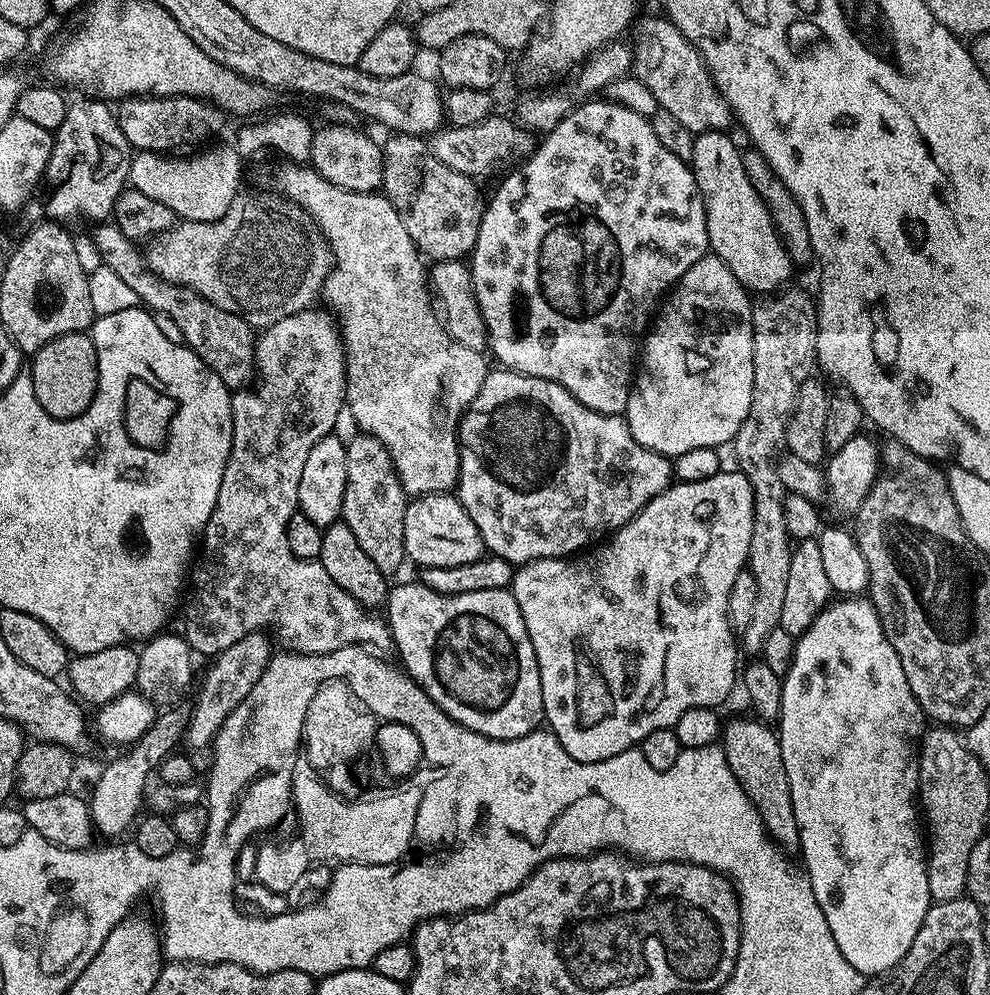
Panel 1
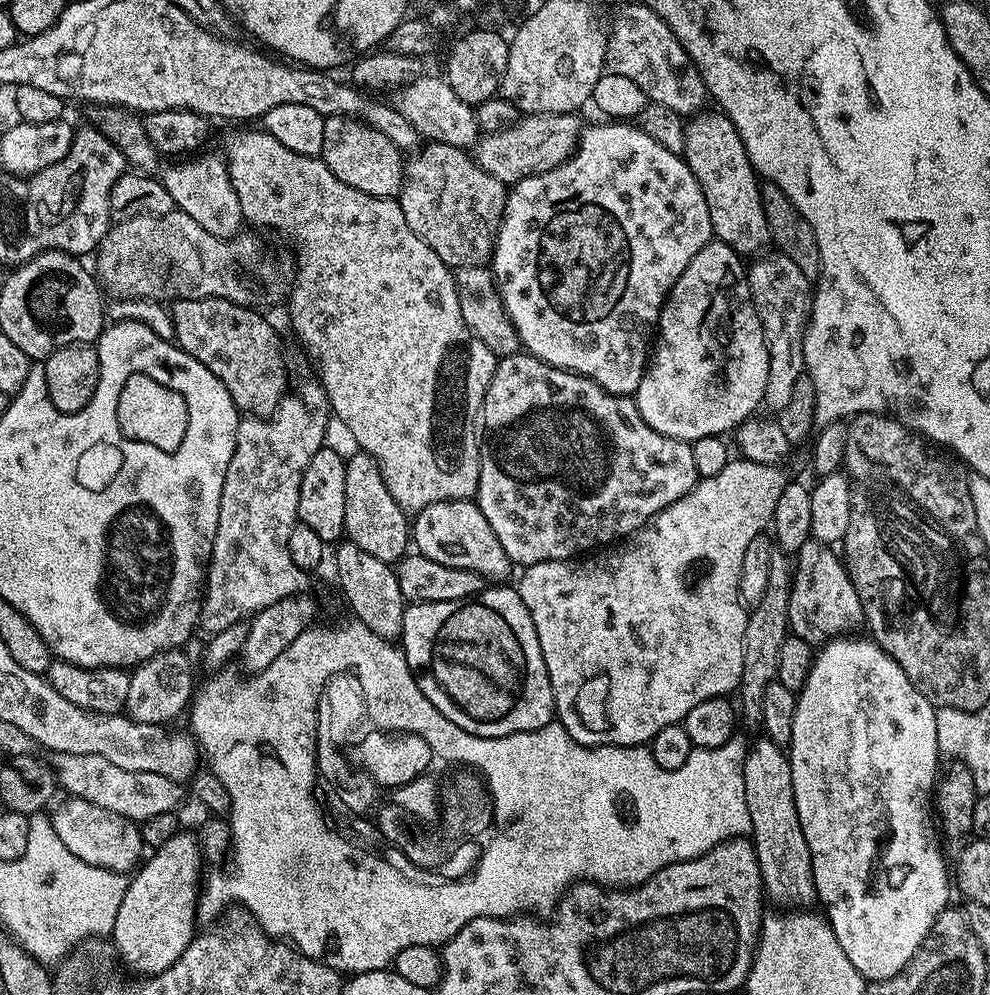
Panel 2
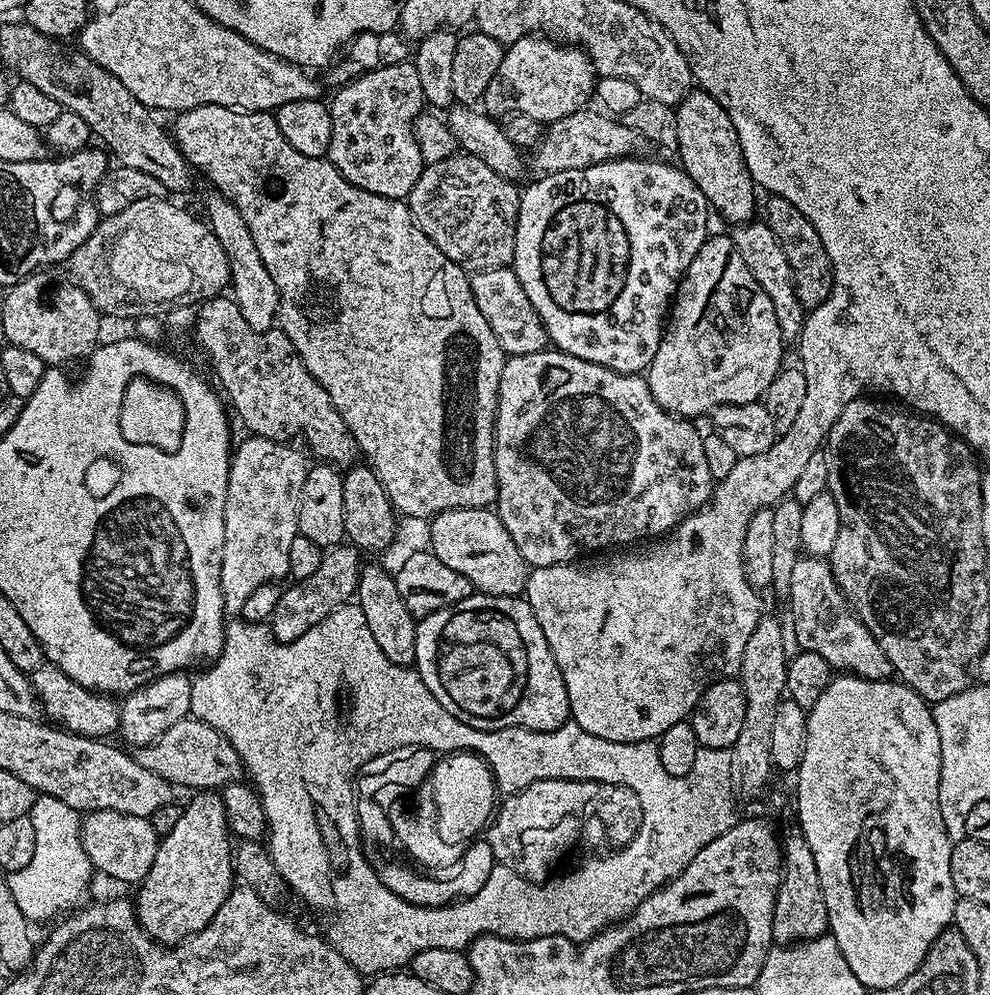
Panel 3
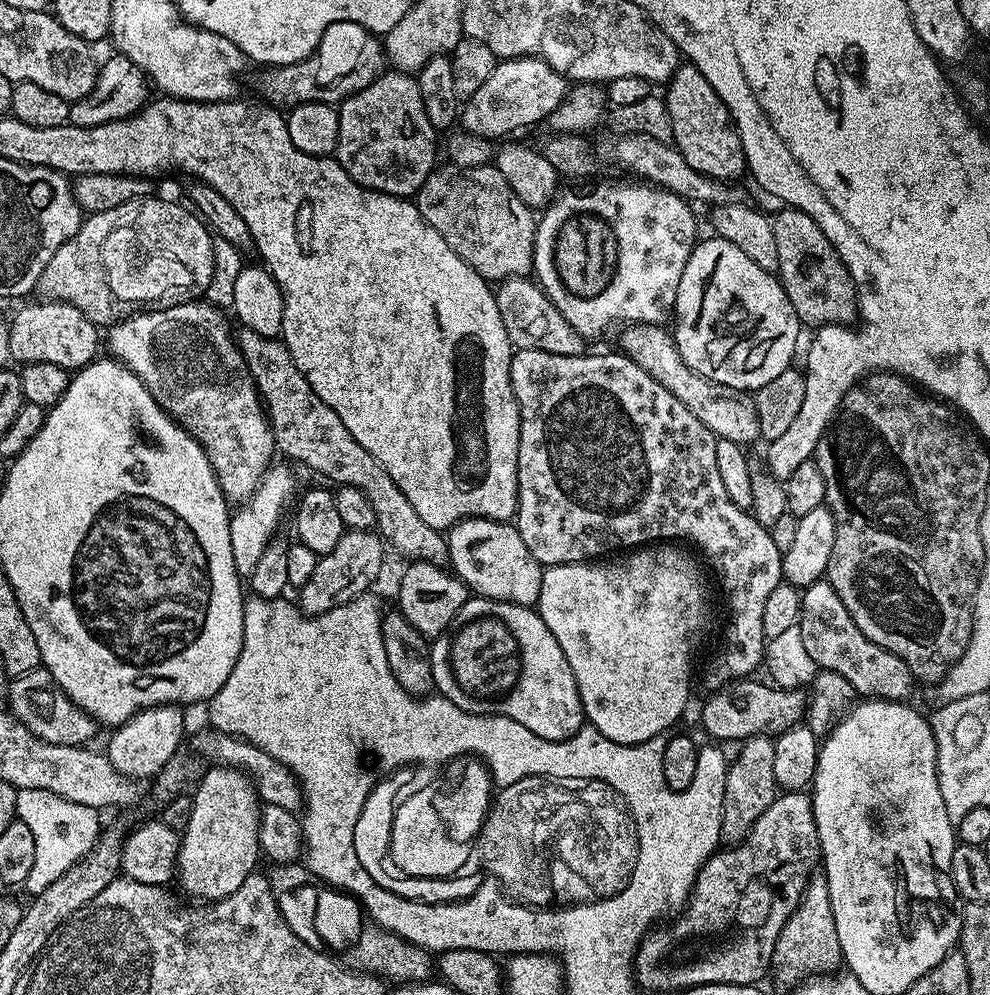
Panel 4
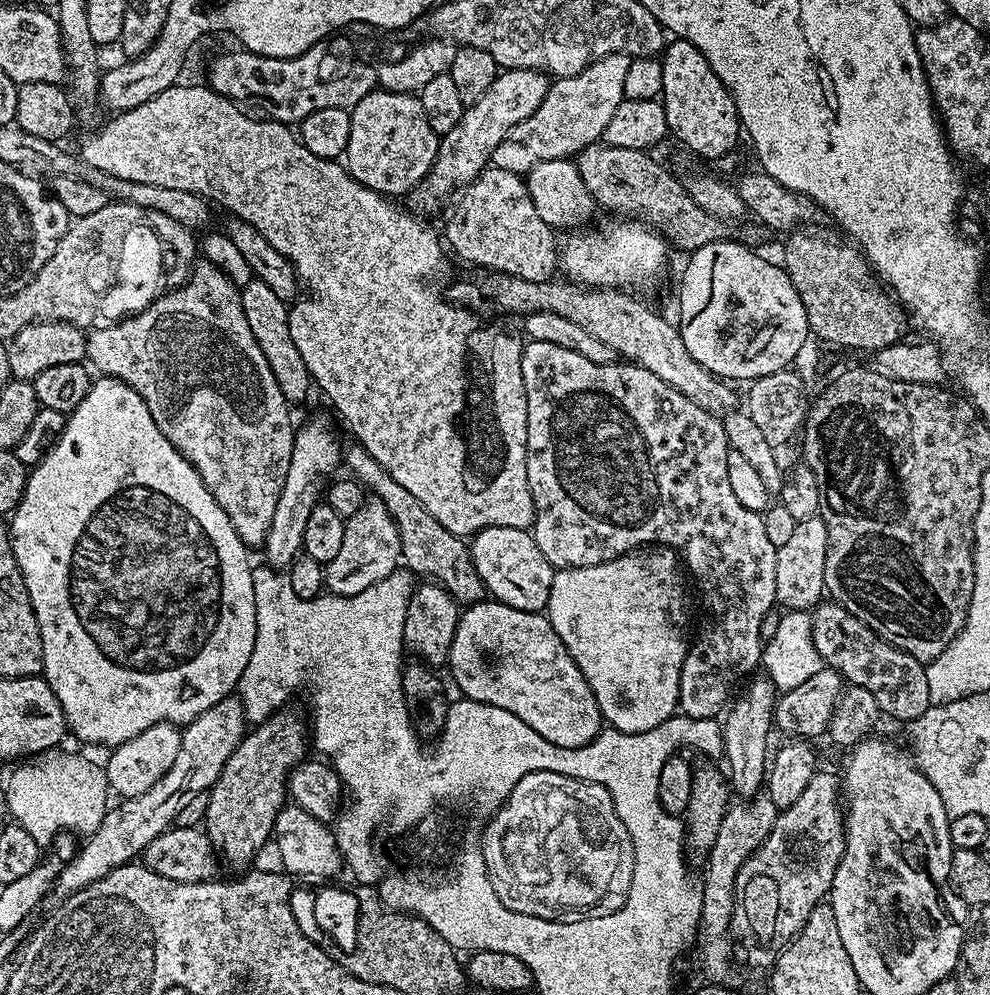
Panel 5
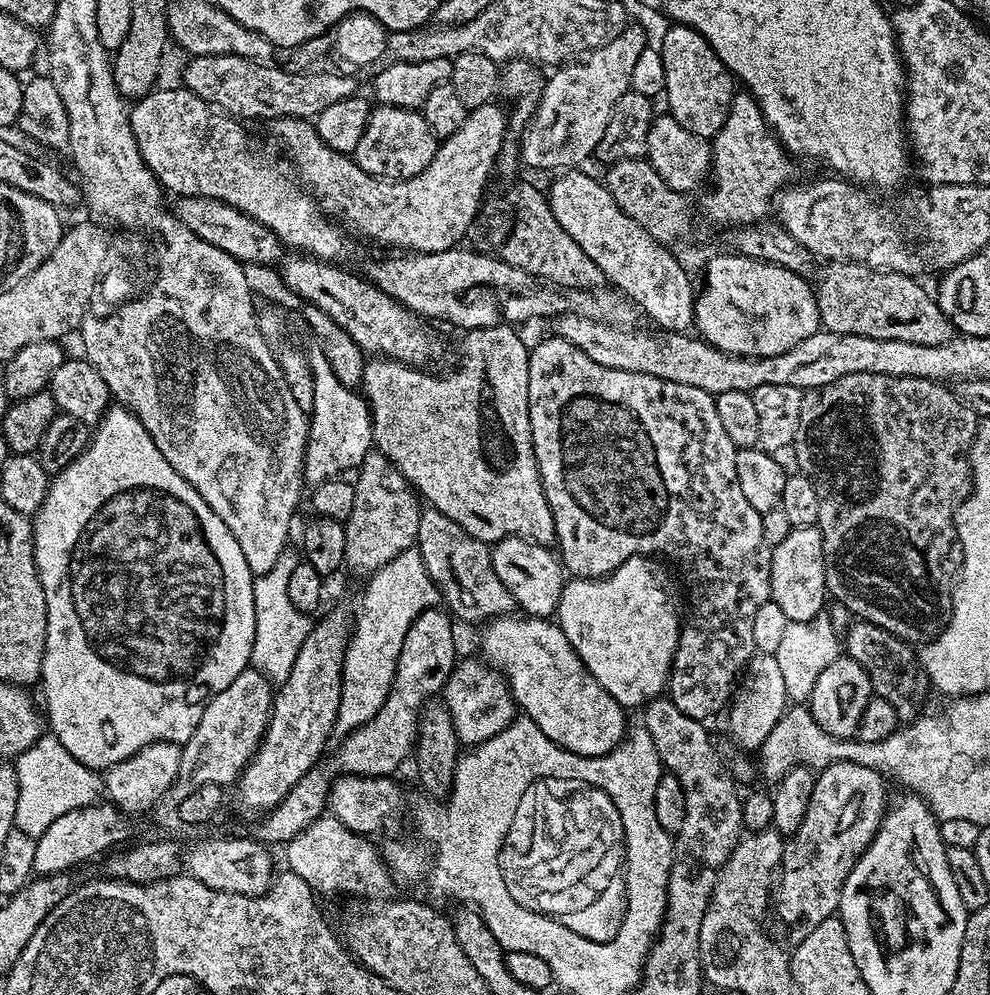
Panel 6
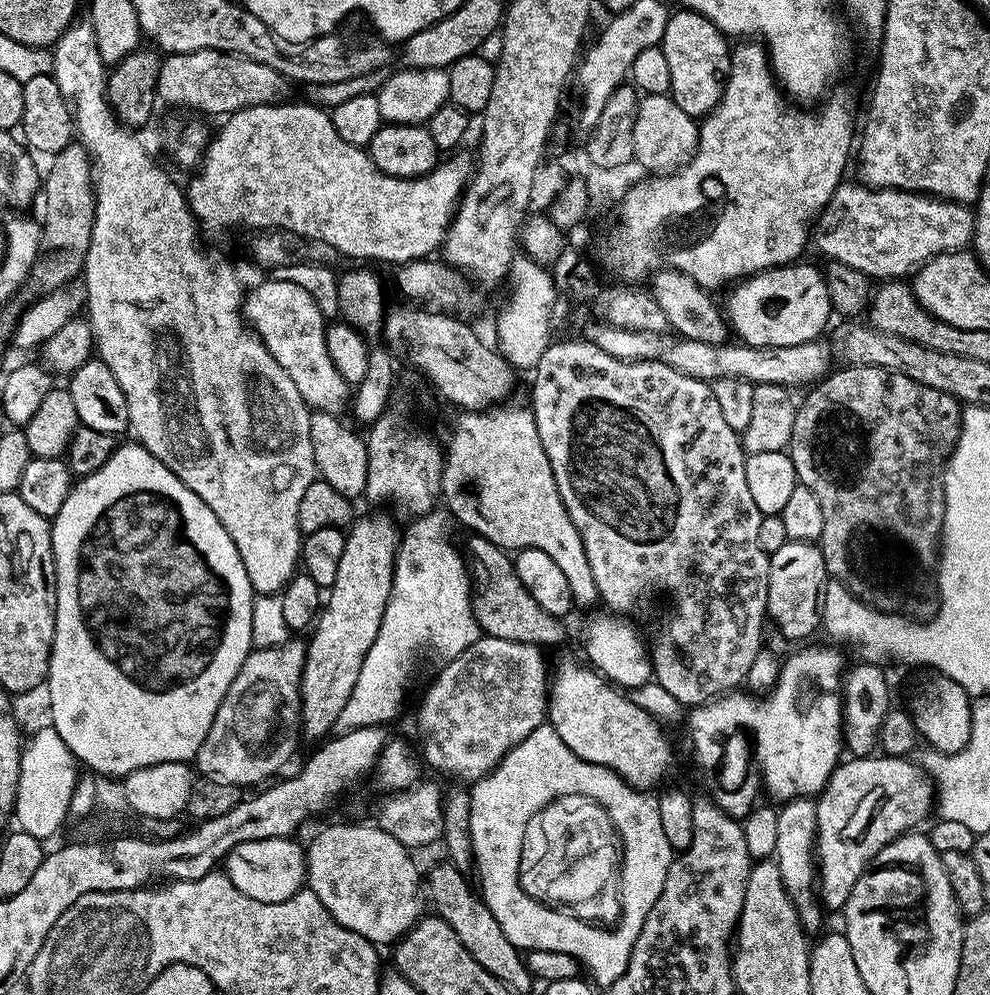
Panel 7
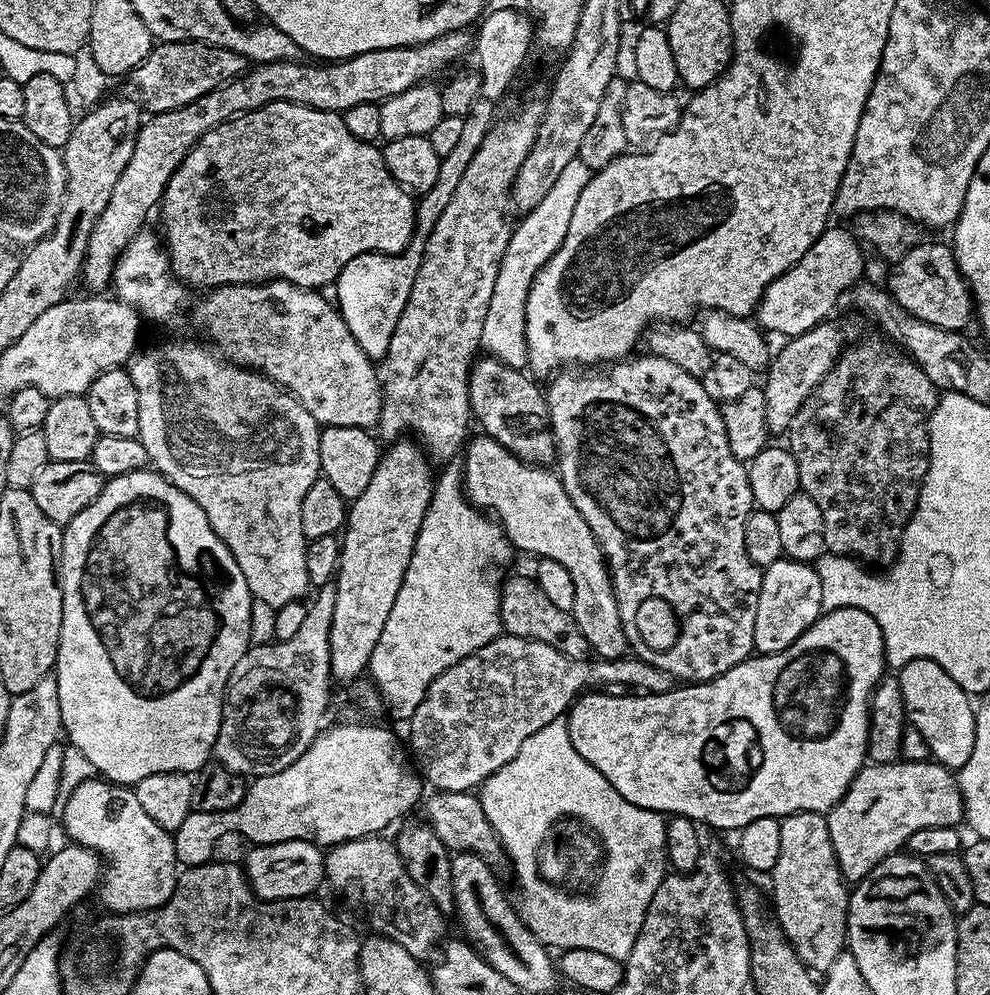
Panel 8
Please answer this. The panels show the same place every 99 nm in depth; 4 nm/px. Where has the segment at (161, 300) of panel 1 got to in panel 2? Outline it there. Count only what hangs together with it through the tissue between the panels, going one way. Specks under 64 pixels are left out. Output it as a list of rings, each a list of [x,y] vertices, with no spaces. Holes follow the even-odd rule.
[[[217,296],[175,299],[170,304],[175,343],[202,362],[230,390],[236,407],[249,416],[267,417],[289,391],[288,372],[280,357],[280,340],[266,315]]]

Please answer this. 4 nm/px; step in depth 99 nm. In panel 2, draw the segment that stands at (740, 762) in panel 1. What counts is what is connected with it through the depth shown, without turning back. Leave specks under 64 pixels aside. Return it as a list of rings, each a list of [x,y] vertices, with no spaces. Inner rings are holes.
[[[767,738],[751,741],[744,754],[744,785],[746,786],[746,810],[750,810],[750,839],[760,863],[760,877],[764,890],[773,905],[788,910],[808,910],[817,903],[814,886],[814,866],[810,858],[810,846],[806,846],[806,834],[802,834],[802,822],[798,822],[798,806],[794,802],[794,782],[788,761],[788,753],[779,744]]]

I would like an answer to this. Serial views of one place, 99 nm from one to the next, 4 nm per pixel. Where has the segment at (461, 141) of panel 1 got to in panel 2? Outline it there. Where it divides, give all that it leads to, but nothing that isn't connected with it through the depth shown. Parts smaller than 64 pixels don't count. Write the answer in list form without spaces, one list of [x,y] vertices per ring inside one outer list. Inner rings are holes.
[[[575,112],[562,114],[521,115],[514,126],[506,130],[481,135],[474,145],[474,159],[478,167],[498,178],[506,186],[517,184],[522,178],[554,170],[559,164],[565,164],[576,150],[582,131],[581,117]]]

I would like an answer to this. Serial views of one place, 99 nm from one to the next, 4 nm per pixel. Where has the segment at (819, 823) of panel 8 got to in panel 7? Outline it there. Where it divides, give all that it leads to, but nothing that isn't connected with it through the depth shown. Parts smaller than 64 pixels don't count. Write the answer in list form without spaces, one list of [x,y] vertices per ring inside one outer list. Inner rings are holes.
[[[798,796],[779,805],[776,814],[776,851],[774,859],[782,874],[788,896],[800,913],[800,925],[805,933],[819,933],[821,905],[814,889],[818,884],[818,865],[814,855],[816,851],[816,800],[807,796]]]

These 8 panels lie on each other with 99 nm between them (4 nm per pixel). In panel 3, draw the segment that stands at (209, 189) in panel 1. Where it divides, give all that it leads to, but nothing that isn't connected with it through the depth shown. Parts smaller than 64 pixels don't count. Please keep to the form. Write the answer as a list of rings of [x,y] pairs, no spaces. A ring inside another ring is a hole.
[[[217,192],[210,193],[206,200],[206,220],[209,231],[215,234],[227,255],[229,281],[232,287],[233,299],[242,313],[242,318],[249,323],[250,328],[259,332],[269,332],[277,321],[280,308],[280,292],[274,283],[270,272],[262,262],[262,256],[258,253],[258,246],[250,235],[250,228],[241,212],[229,202],[223,195]]]

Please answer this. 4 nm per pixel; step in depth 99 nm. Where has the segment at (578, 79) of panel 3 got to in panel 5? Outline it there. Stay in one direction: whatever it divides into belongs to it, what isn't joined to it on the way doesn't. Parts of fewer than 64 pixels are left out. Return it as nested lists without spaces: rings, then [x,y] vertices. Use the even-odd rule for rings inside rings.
[[[509,68],[497,74],[490,90],[486,90],[486,94],[478,98],[478,102],[465,107],[458,126],[440,137],[434,166],[418,189],[421,206],[428,212],[434,211],[456,187],[459,189],[471,184],[489,167],[498,144],[514,126],[530,118],[538,110],[538,106],[546,98],[549,85],[549,77],[545,73],[537,72],[535,68]]]

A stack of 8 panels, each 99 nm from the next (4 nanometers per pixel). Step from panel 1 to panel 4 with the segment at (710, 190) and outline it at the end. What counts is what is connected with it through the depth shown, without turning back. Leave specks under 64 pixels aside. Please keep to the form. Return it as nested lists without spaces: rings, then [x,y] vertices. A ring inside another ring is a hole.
[[[687,62],[681,63],[668,81],[666,91],[672,127],[671,143],[680,151],[682,158],[686,158],[686,162],[690,162],[694,170],[704,176],[713,176],[716,180],[732,182],[735,176],[745,175],[744,151],[736,121],[728,113],[722,98],[718,98],[714,86],[706,82],[702,70]]]

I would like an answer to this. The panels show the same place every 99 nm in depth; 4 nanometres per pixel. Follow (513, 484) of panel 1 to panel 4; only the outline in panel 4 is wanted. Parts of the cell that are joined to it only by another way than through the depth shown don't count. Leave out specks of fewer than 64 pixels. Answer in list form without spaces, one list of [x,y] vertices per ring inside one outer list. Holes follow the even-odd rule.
[[[515,349],[512,353],[510,366],[510,382],[520,407],[520,433],[518,434],[518,506],[514,523],[518,534],[522,534],[522,542],[526,542],[526,550],[534,554],[534,558],[542,566],[554,564],[583,564],[595,561],[605,554],[615,553],[617,550],[631,550],[637,546],[647,545],[649,542],[684,542],[689,540],[697,544],[708,555],[716,576],[720,579],[720,588],[728,599],[728,608],[732,613],[728,616],[728,629],[724,632],[724,640],[728,645],[712,660],[712,669],[704,676],[704,684],[708,690],[725,688],[734,680],[751,677],[756,667],[765,663],[766,637],[763,632],[762,614],[766,600],[784,580],[784,558],[779,548],[774,546],[769,529],[764,528],[755,520],[751,511],[739,508],[730,502],[730,494],[722,484],[722,477],[718,474],[717,451],[715,444],[717,437],[666,386],[654,382],[642,366],[638,366],[631,358],[616,352],[604,352],[601,356],[559,356],[546,354],[546,350]]]

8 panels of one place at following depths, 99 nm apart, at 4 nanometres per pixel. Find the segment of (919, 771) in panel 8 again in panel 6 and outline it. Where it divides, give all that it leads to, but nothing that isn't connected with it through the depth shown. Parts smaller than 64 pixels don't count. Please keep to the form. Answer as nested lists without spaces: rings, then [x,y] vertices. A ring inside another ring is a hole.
[[[834,762],[828,768],[819,769],[814,782],[814,794],[810,794],[806,818],[802,818],[802,826],[798,826],[796,833],[787,837],[780,859],[780,871],[774,884],[774,916],[776,912],[782,923],[815,926],[839,913],[842,886],[850,870],[854,870],[856,859],[868,849],[870,842],[876,837],[885,812],[889,811],[888,787],[889,781],[882,773],[866,766],[858,766],[854,762]]]

